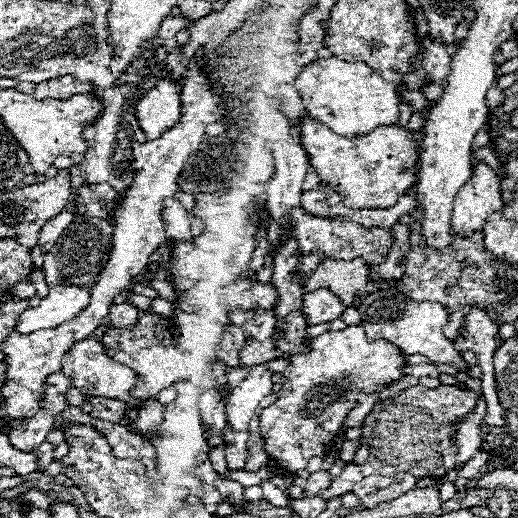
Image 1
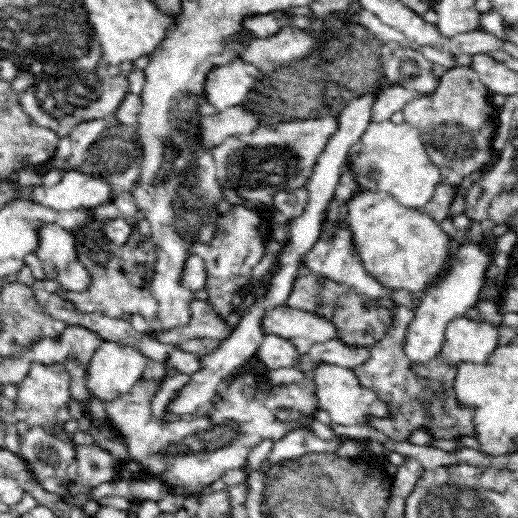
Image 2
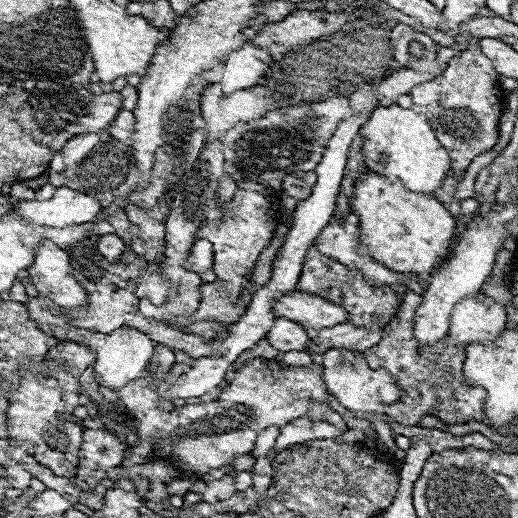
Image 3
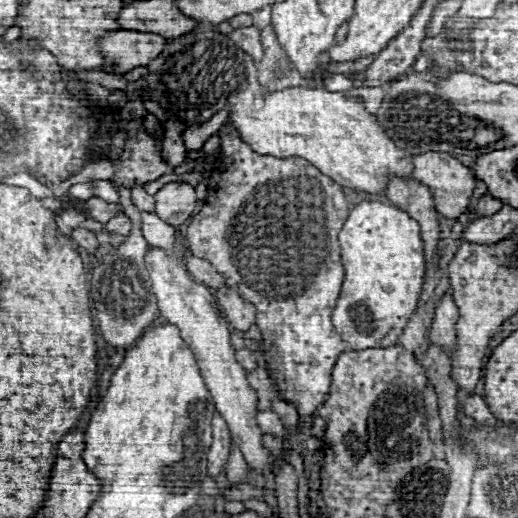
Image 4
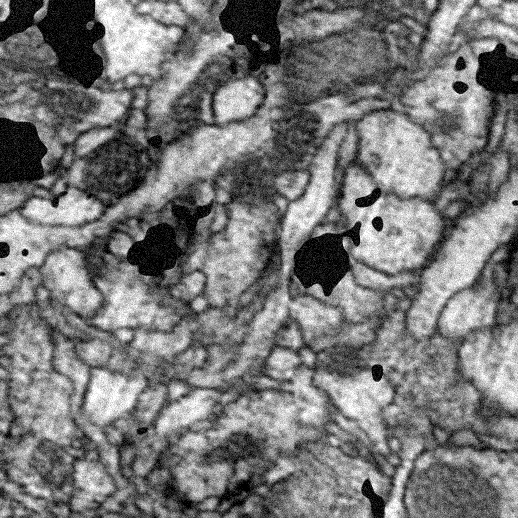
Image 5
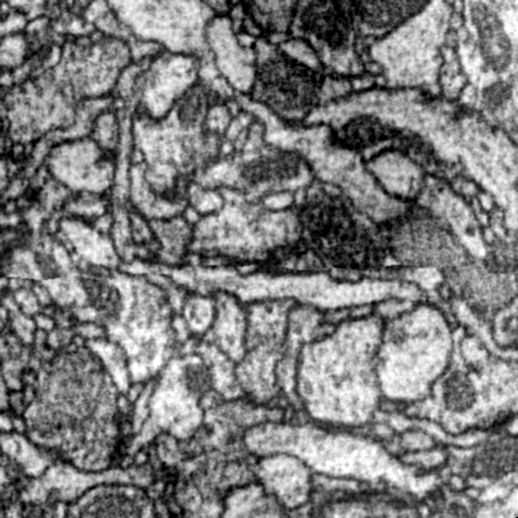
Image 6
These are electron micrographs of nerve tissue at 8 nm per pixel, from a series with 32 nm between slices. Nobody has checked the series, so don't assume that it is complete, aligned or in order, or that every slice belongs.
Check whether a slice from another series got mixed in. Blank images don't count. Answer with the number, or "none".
4

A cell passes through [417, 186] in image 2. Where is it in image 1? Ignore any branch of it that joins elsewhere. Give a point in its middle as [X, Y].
[352, 99]

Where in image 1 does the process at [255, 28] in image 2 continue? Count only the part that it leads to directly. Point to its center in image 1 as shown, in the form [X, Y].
[171, 26]

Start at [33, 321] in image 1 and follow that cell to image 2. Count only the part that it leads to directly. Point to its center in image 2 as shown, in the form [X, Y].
[77, 190]

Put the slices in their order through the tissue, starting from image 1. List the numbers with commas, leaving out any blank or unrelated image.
1, 5, 6, 3, 2

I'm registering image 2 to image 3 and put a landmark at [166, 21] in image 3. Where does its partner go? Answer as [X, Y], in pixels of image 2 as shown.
[174, 5]

